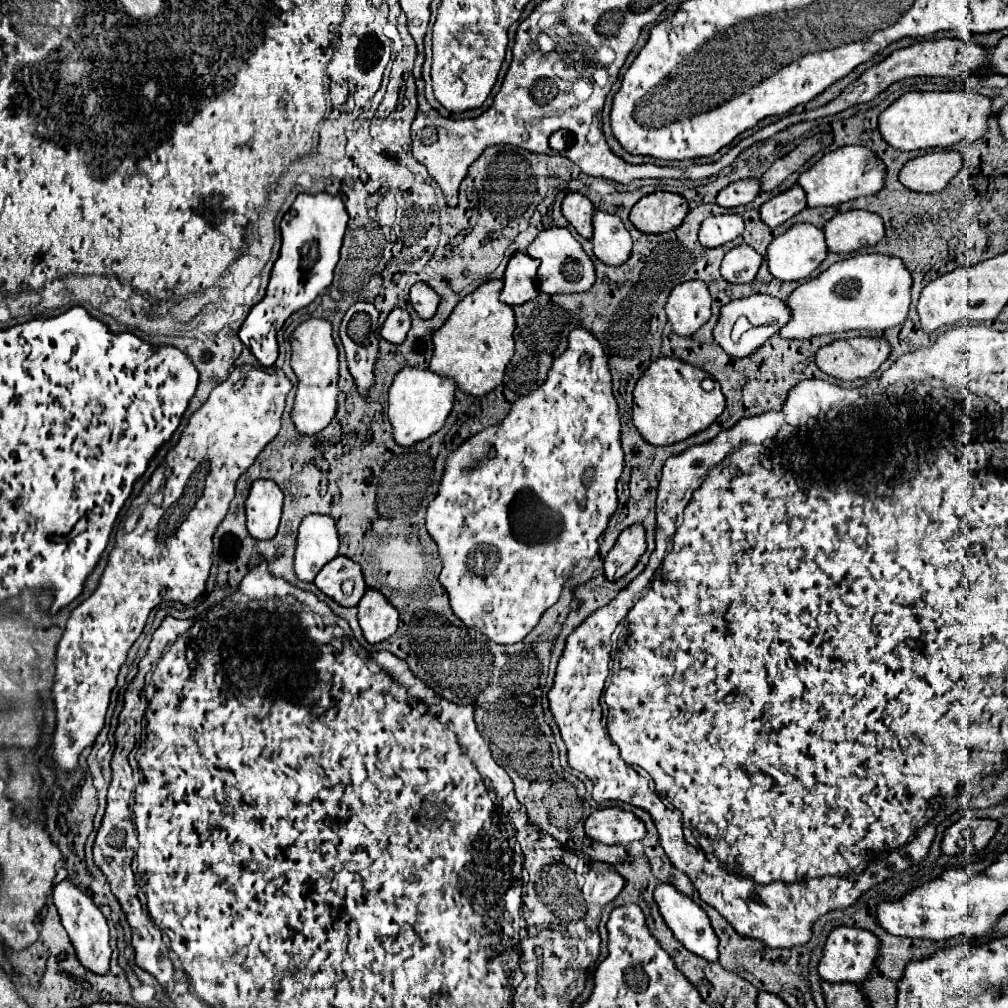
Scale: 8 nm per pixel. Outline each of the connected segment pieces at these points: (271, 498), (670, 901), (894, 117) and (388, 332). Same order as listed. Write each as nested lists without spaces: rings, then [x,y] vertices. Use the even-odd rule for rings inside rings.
[[[254,480],[246,498],[246,526],[256,540],[276,536],[282,516],[284,494],[272,480]]]
[[[662,884],[654,890],[654,900],[660,908],[660,914],[664,918],[664,922],[668,924],[668,928],[672,930],[672,934],[690,950],[694,952],[696,956],[704,958],[704,960],[710,960],[710,962],[716,962],[718,960],[718,938],[710,926],[710,918],[706,916],[706,912],[694,904],[686,894],[678,892],[674,886],[670,884]]]
[[[972,90],[960,92],[906,92],[878,118],[880,132],[898,150],[950,148],[962,140],[980,140],[992,118],[992,98]]]
[[[394,308],[380,328],[380,336],[390,344],[402,344],[410,330],[410,316],[402,308]]]

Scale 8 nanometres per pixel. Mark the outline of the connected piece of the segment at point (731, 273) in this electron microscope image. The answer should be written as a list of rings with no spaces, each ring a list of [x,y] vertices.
[[[736,246],[730,252],[726,252],[722,266],[720,266],[720,274],[724,280],[732,282],[732,284],[744,284],[744,282],[752,282],[758,268],[762,266],[764,258],[752,250],[752,246]]]

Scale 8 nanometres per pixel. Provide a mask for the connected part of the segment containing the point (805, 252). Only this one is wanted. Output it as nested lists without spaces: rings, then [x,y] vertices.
[[[800,222],[772,240],[772,244],[766,250],[766,262],[768,262],[770,274],[778,280],[784,280],[784,282],[804,280],[822,264],[822,260],[826,258],[826,252],[828,252],[828,248],[824,242],[824,232],[820,228],[816,228],[814,224]]]

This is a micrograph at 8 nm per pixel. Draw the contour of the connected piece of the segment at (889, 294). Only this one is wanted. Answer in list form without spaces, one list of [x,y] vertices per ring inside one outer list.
[[[858,254],[832,264],[820,276],[798,286],[790,298],[792,318],[780,330],[782,338],[812,338],[844,330],[886,330],[906,320],[910,308],[912,276],[900,258],[884,254]]]

